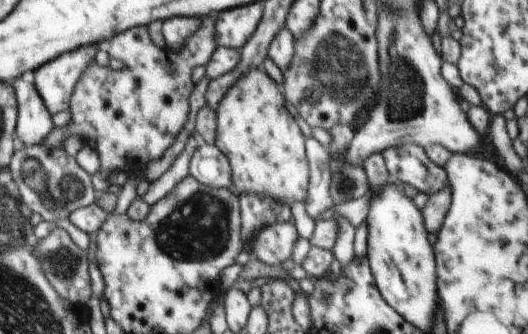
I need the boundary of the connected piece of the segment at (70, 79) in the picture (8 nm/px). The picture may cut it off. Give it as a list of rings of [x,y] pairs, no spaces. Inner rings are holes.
[[[96,44],[66,52],[58,59],[34,70],[34,85],[52,116],[70,109],[78,80],[94,61],[99,47],[100,44]]]

